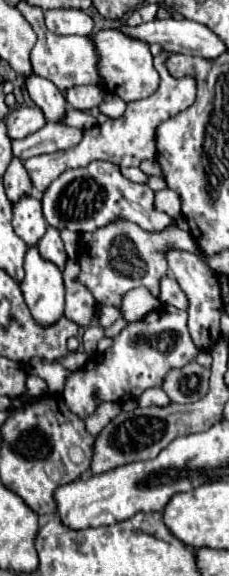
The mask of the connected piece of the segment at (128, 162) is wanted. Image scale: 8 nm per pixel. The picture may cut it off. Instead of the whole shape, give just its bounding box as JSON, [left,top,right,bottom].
[25,51,197,193]

